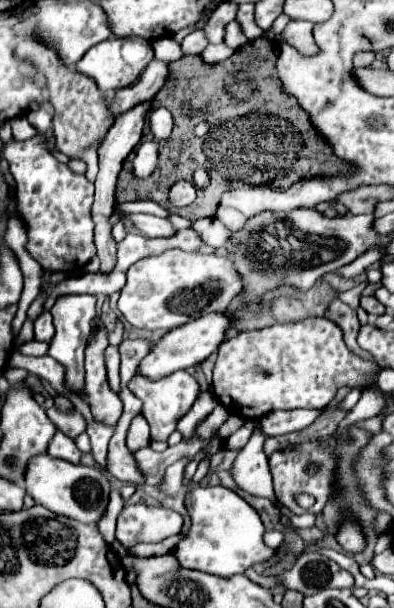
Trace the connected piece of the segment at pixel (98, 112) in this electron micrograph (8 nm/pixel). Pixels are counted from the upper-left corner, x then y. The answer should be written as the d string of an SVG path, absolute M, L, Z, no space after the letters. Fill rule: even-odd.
M36 35L18 37L16 55L32 61L46 75L46 89L50 91L50 103L54 107L54 143L58 151L62 151L64 155L86 161L86 177L94 181L98 173L98 145L104 139L104 133L108 133L108 129L114 123L114 115L108 111L108 105L100 89L96 87L96 81L88 79L88 75L80 75L78 71L66 67L56 55L56 49L48 47L46 43L40 43Z

